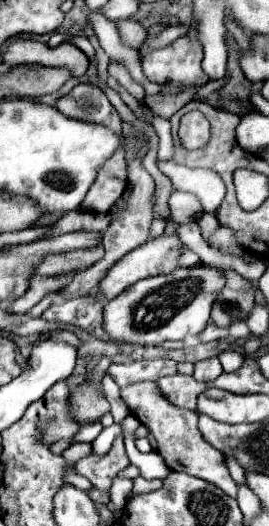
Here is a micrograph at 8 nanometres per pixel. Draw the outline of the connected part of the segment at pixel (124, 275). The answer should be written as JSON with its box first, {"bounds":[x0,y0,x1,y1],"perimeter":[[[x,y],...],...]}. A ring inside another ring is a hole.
{"bounds":[97,234,181,302],"perimeter":[[[177,234],[159,236],[159,238],[147,240],[147,244],[141,244],[139,248],[135,248],[135,252],[129,252],[127,256],[123,256],[123,260],[119,260],[119,264],[115,264],[115,266],[107,272],[107,276],[103,278],[103,284],[99,284],[99,288],[97,288],[99,298],[105,300],[105,302],[109,302],[111,298],[119,296],[127,286],[135,284],[137,280],[173,272],[173,270],[177,268],[177,258],[181,256],[179,248],[181,248],[181,240],[179,240]]]}

